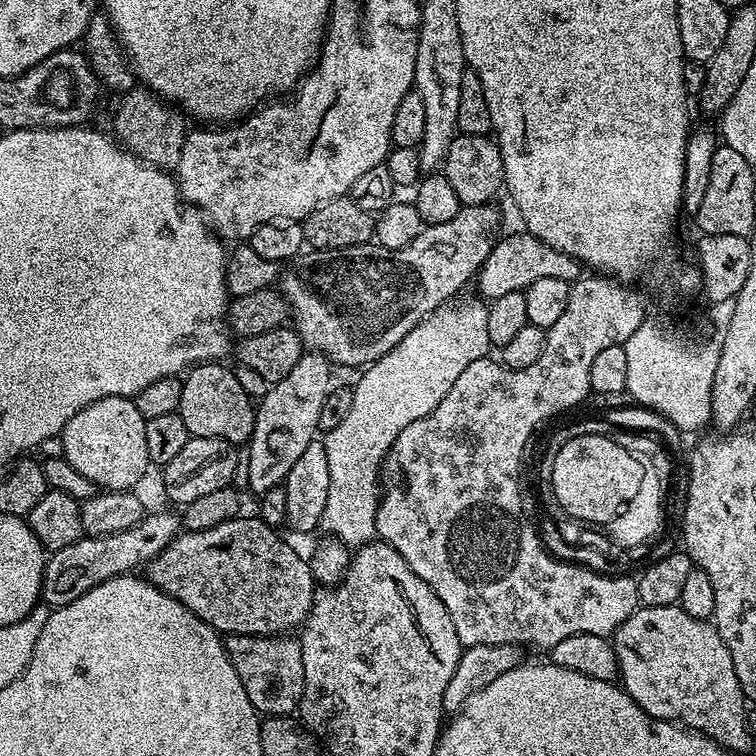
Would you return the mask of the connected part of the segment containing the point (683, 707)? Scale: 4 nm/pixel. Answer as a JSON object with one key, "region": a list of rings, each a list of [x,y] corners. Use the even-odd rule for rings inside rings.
{"region":[[[679,604],[641,606],[616,627],[610,639],[616,655],[619,683],[646,714],[700,732],[733,754],[751,750],[752,736],[748,733],[748,716],[744,713],[746,697],[734,670],[734,658],[730,658],[730,650],[726,650],[726,642],[722,642],[715,623],[686,614]]]}

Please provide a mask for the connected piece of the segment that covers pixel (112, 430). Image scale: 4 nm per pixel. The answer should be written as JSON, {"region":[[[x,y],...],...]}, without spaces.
{"region":[[[127,396],[102,398],[86,406],[84,410],[78,410],[78,414],[74,414],[70,422],[66,422],[58,444],[64,447],[62,449],[64,460],[70,462],[70,466],[74,466],[74,470],[78,470],[82,478],[90,478],[90,482],[94,482],[100,490],[126,492],[135,489],[137,487],[135,484],[147,474],[148,468],[150,469],[146,450],[146,420],[142,418],[142,414],[138,414],[135,399]]]}

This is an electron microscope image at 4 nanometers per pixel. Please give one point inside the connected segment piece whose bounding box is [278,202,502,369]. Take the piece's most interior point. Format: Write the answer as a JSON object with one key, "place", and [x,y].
{"place":[352,305]}

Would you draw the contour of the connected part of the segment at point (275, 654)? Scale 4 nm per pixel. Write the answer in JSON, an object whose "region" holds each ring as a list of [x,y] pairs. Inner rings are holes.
{"region":[[[292,634],[279,636],[228,636],[228,656],[234,670],[238,670],[246,698],[265,717],[292,716],[300,707],[304,693],[302,646]]]}

